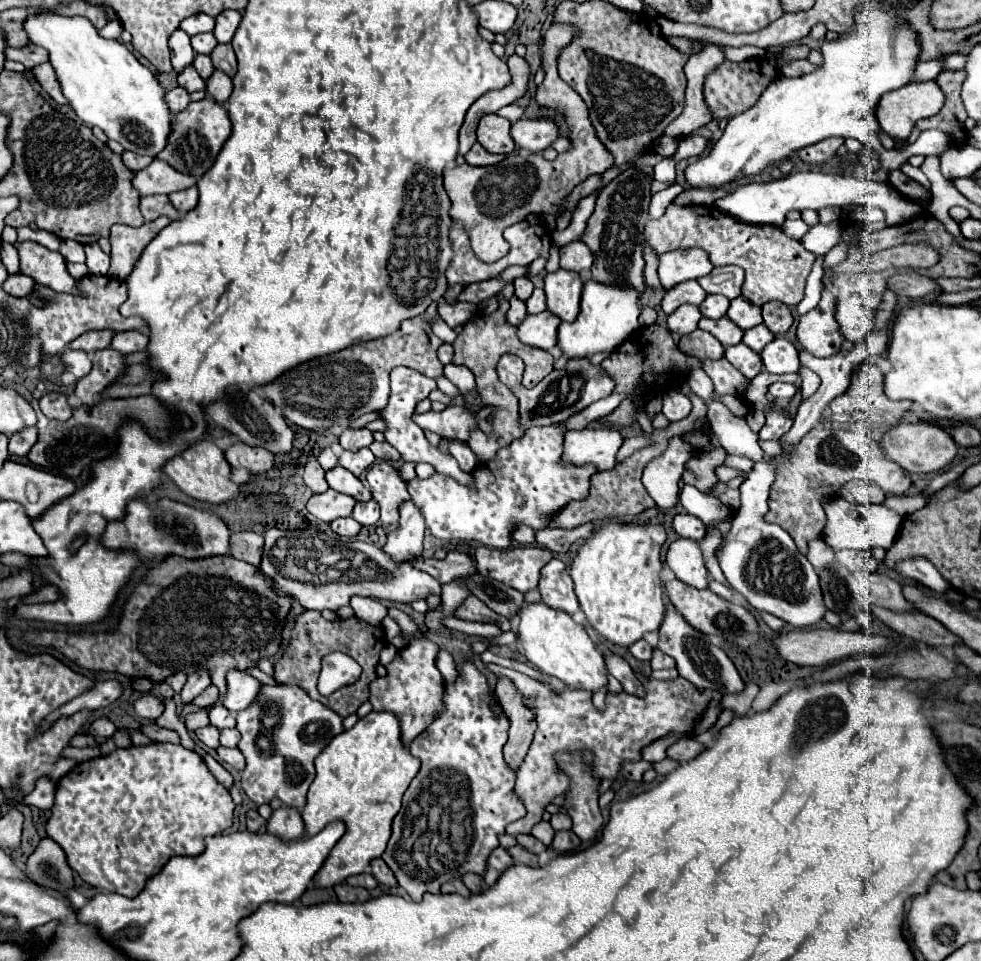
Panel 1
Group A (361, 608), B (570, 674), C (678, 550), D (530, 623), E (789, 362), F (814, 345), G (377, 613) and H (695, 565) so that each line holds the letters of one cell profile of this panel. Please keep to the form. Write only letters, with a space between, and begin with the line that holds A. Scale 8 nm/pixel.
A G
B D
C H
E
F

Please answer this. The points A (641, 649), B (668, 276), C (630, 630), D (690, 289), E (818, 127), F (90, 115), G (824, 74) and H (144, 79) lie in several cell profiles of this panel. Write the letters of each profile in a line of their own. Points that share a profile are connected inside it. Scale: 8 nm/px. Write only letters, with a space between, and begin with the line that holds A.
A
B
C
D
E G
F H

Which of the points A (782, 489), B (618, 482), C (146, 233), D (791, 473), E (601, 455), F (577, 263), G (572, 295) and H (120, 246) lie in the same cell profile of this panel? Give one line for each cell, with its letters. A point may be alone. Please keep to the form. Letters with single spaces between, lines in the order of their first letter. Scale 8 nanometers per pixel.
A D
B
C H
E
F
G

